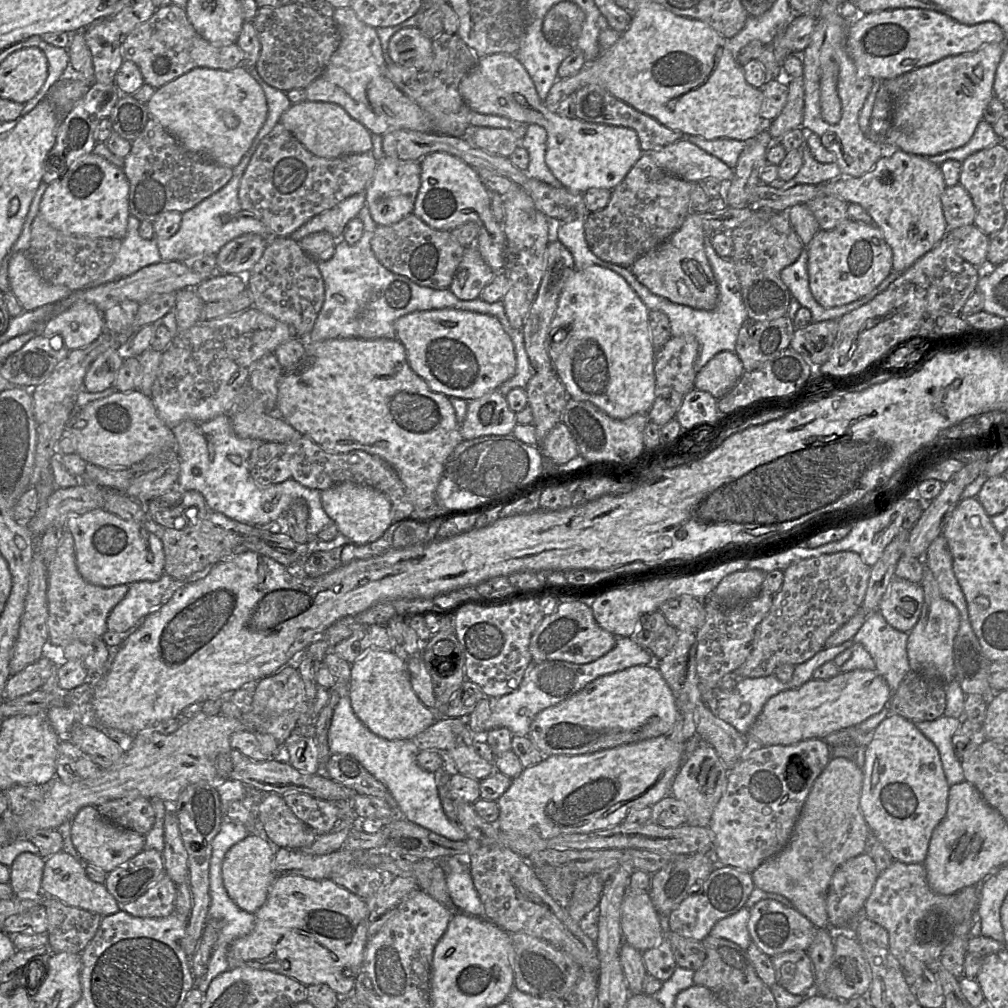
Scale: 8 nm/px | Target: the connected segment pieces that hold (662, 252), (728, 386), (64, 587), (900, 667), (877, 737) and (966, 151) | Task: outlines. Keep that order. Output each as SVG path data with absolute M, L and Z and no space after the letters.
M691 212L677 231L658 247L639 257L630 270L637 280L653 294L694 309L711 311L717 305L719 292L704 249L706 236L698 217Z
M721 351L697 372L694 387L721 399L732 390L744 371L735 351Z
M63 530L56 555L47 564L48 638L55 649L72 641L90 643L102 638L107 629L107 618L112 609L124 599L130 585L101 587L88 583L80 575L72 534Z
M877 610L869 614L853 638L854 643L860 643L869 652L892 695L911 669L907 654L908 637L908 632L891 626Z
M899 714L887 716L868 738L863 775L860 809L870 831L895 860L904 863L923 863L932 832L946 815L948 806L950 785L937 747L913 721Z
M982 119L967 144L955 150L934 156L924 156L924 158L939 166L947 160L956 160L962 163L968 156L991 146L998 145L1002 140L1004 139L995 133L993 125Z

